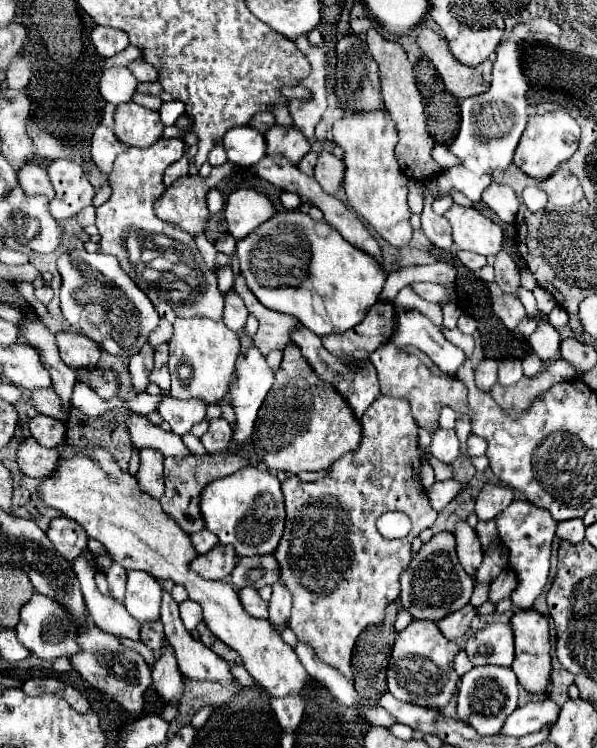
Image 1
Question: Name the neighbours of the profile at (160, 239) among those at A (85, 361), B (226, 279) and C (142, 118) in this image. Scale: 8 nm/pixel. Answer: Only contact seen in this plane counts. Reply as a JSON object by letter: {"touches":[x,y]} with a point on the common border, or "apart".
{"A":"apart","B":{"touches":[218,283]},"C":{"touches":[144,147]}}

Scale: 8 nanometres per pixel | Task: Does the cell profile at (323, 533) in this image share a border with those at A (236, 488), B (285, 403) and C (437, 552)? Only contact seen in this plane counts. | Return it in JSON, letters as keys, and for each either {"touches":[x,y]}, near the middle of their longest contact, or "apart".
{"A":{"touches":[285,517]},"B":{"touches":[350,451]},"C":{"touches":[401,574]}}

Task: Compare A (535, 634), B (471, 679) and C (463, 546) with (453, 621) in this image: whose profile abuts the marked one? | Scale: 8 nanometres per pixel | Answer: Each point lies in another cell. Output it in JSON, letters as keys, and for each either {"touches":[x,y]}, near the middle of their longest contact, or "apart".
{"A":"apart","B":"apart","C":"apart"}

